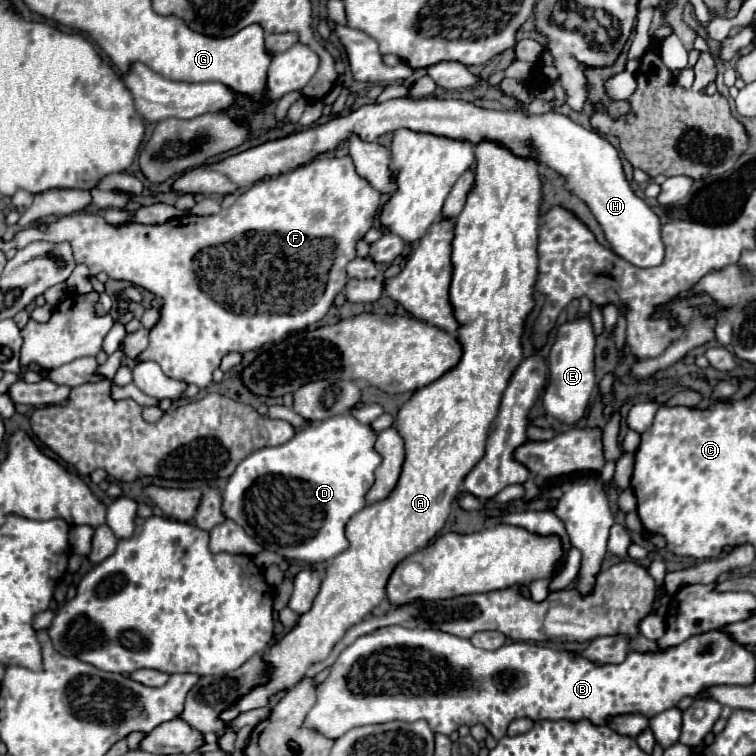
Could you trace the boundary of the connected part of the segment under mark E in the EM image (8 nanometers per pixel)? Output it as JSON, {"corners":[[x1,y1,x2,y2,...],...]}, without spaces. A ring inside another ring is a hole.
{"corners":[[579,318,559,326,557,340,549,354,549,382,543,390,545,414,563,422,577,424,587,410,589,396,595,386,595,334,587,318]]}

